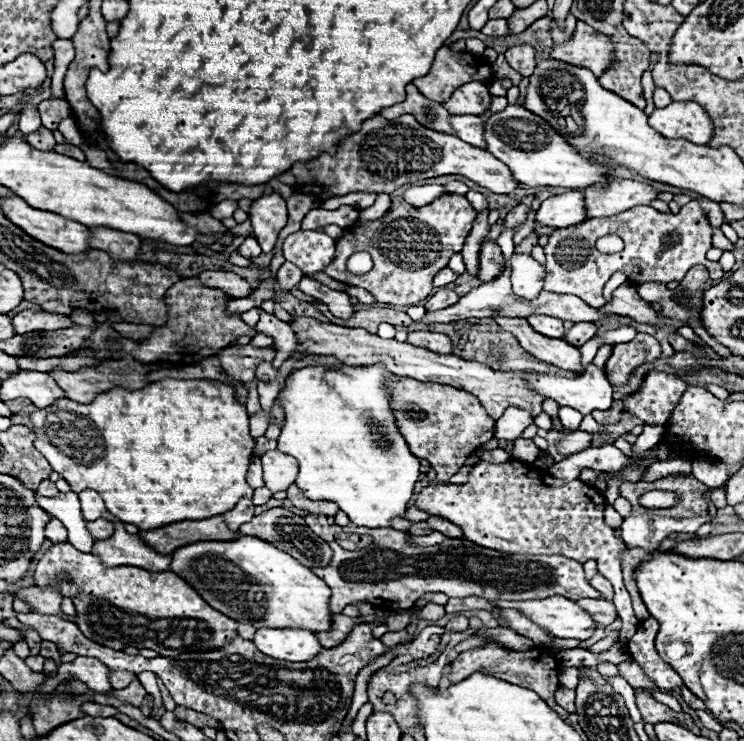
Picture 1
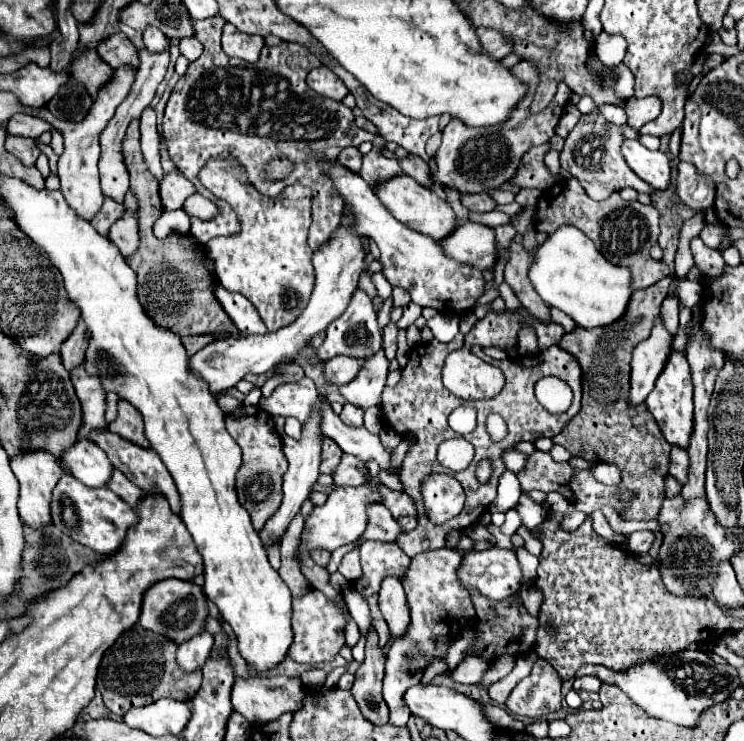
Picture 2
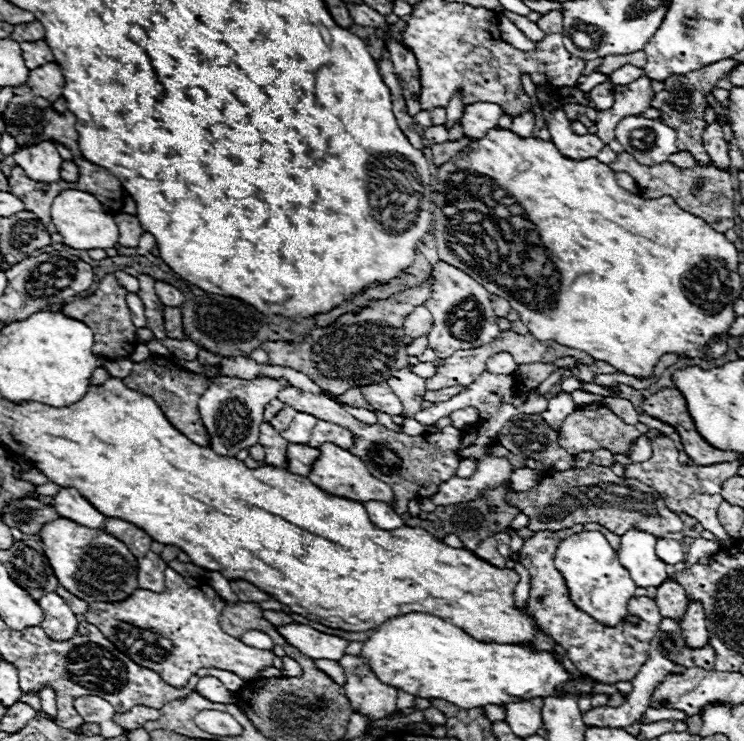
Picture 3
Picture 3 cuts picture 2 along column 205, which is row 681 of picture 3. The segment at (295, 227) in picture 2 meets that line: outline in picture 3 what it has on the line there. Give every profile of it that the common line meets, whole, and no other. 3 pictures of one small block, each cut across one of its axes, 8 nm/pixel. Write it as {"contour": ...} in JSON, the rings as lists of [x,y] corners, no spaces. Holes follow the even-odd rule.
{"contour":[[[166,568],[166,590],[150,592],[136,588],[124,602],[90,602],[84,614],[108,640],[136,664],[156,670],[170,686],[184,686],[192,674],[200,668],[220,668],[238,674],[244,682],[254,680],[256,672],[272,666],[274,654],[270,650],[258,650],[246,646],[238,638],[226,634],[220,628],[218,614],[224,608],[224,600],[208,584],[190,584],[176,570]]]}

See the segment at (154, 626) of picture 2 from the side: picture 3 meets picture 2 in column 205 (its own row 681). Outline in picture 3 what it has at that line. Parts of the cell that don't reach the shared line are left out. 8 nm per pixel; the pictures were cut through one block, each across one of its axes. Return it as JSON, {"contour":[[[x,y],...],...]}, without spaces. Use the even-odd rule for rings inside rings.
{"contour":[[[576,524],[558,532],[536,532],[532,538],[524,540],[524,546],[520,550],[520,562],[528,570],[532,584],[528,610],[538,620],[538,624],[550,634],[550,638],[566,650],[568,658],[580,670],[580,674],[592,678],[594,682],[606,684],[632,680],[648,656],[648,644],[658,632],[662,616],[658,612],[656,602],[648,596],[630,598],[628,614],[634,616],[638,622],[622,620],[618,626],[604,626],[572,604],[566,582],[554,566],[554,554],[564,538],[570,538],[572,534],[578,534],[582,530],[584,526]]]}

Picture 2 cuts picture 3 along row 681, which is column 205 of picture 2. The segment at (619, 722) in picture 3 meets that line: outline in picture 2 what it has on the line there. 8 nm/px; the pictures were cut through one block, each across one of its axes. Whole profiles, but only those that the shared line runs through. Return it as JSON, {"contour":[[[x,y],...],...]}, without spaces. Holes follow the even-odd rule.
{"contour":[[[202,632],[200,636],[194,636],[192,640],[178,646],[178,654],[176,654],[178,668],[184,672],[200,670],[206,664],[206,660],[210,658],[212,648],[214,648],[214,636],[212,634]]]}

